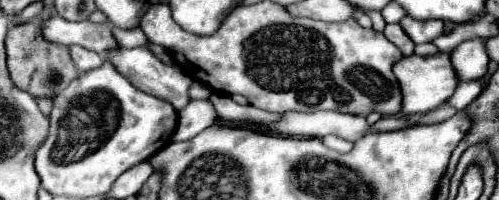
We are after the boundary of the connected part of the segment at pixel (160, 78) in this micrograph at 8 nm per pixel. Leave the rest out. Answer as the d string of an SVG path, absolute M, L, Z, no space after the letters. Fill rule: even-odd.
M144 46L142 48L132 48L132 50L122 48L122 50L118 50L118 54L106 54L106 56L138 90L144 90L146 94L152 94L156 98L164 98L176 110L182 110L190 102L188 90L192 86L192 78L186 76L178 66L166 66L166 64L162 64Z

